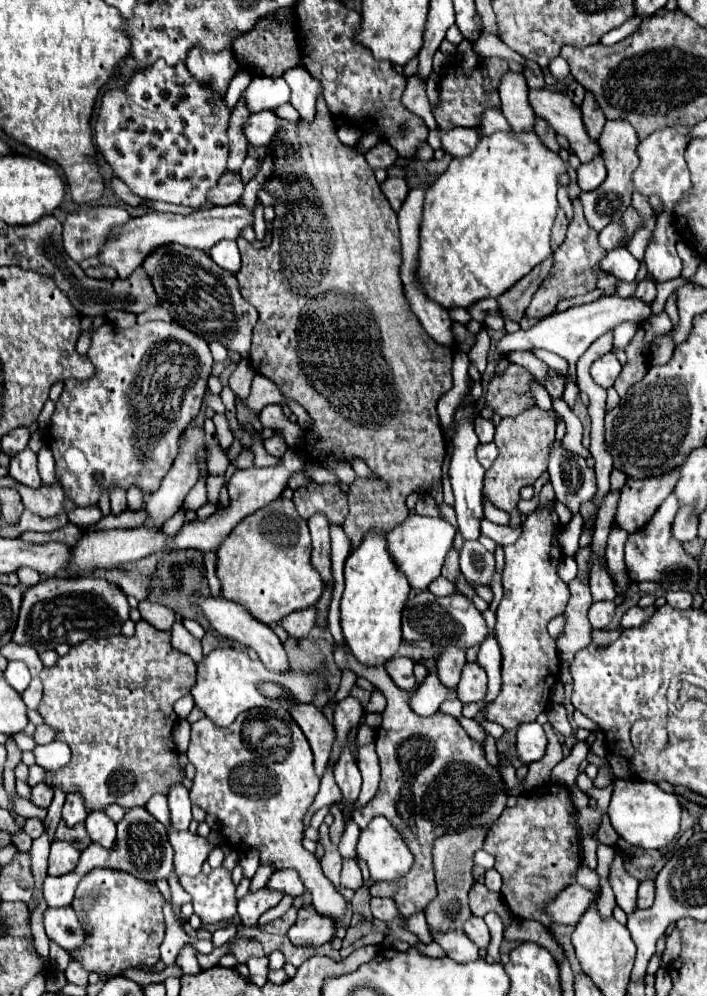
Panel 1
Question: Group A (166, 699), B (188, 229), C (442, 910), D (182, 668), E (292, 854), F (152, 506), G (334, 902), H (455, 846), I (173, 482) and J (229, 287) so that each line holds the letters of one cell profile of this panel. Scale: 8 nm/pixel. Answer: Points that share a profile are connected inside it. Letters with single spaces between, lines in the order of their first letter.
A D
B
C H
E G
F I
J

